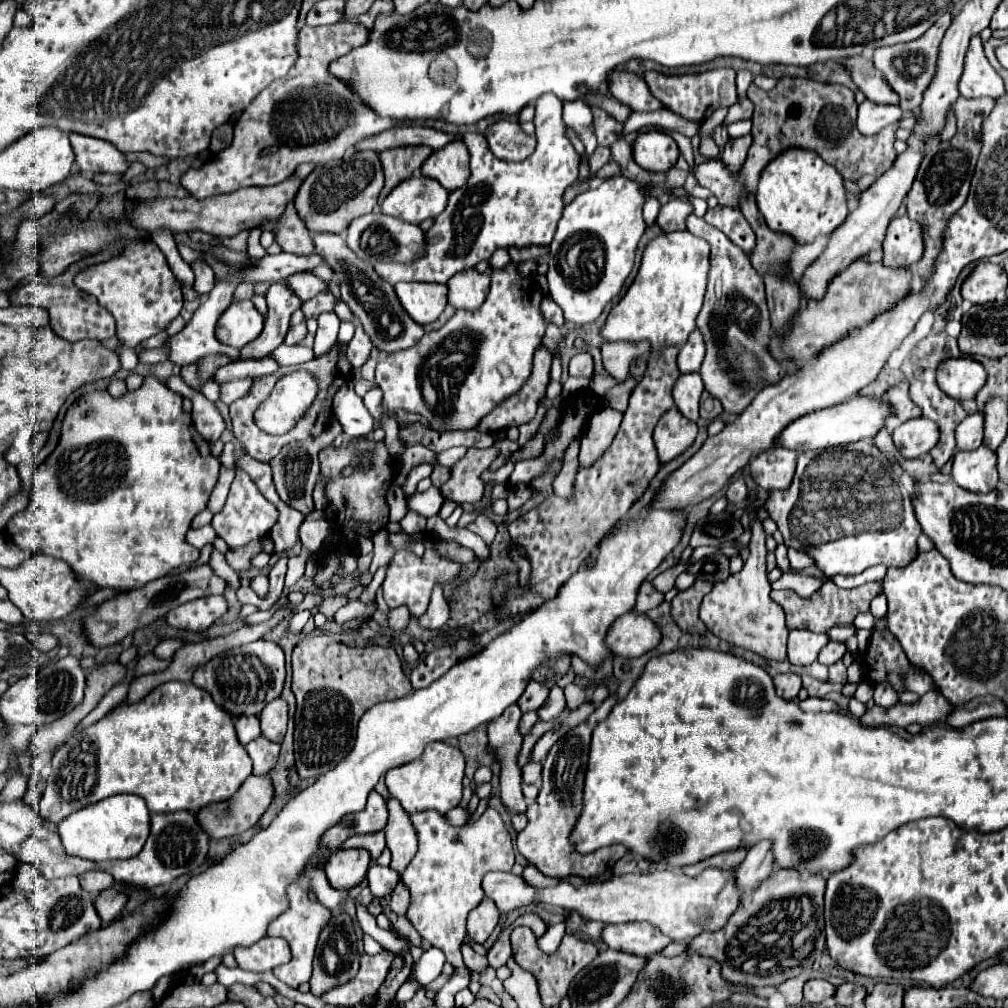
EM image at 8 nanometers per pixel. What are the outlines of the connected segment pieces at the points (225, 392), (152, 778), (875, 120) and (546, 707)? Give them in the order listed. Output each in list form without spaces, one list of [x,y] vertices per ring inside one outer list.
[[[239,379],[239,381],[229,381],[229,383],[221,383],[221,401],[225,405],[231,405],[233,401],[241,399],[243,395],[247,395],[247,391],[251,389],[251,379]]]
[[[167,681],[167,683],[161,683],[157,685],[147,697],[143,697],[141,701],[137,703],[121,703],[117,705],[115,709],[111,709],[105,717],[101,717],[99,721],[95,721],[93,725],[87,727],[87,731],[77,731],[69,741],[67,745],[63,745],[55,755],[53,755],[53,763],[51,763],[51,775],[47,777],[47,785],[45,785],[45,791],[39,799],[39,815],[49,819],[51,823],[59,825],[67,815],[71,815],[73,811],[79,811],[87,805],[93,805],[101,799],[107,799],[111,795],[119,795],[119,793],[133,793],[133,795],[139,795],[147,801],[147,807],[151,813],[173,813],[173,811],[179,811],[179,809],[185,809],[185,811],[193,811],[197,813],[201,807],[209,805],[209,803],[217,803],[217,801],[223,801],[223,799],[229,799],[241,785],[243,781],[251,775],[251,759],[247,755],[247,751],[243,749],[243,745],[237,741],[237,735],[235,735],[235,727],[233,727],[233,717],[227,715],[221,707],[217,707],[211,699],[211,695],[207,695],[207,691],[203,689],[197,689],[193,683],[181,683],[181,681]]]
[[[865,99],[859,105],[857,129],[863,135],[875,135],[883,127],[887,127],[899,119],[901,119],[901,109],[897,105],[879,105],[879,103]]]
[[[553,687],[547,701],[543,703],[543,707],[537,713],[543,715],[543,721],[553,721],[553,719],[561,717],[565,713],[565,709],[567,709],[567,705],[565,705],[565,697],[563,697],[563,689]]]

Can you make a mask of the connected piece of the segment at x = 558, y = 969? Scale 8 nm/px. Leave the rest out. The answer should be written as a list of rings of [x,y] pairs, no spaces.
[[[515,927],[511,931],[510,941],[513,951],[513,957],[517,961],[517,965],[521,969],[527,969],[531,971],[537,981],[539,981],[539,993],[541,993],[541,999],[543,999],[543,1005],[545,1007],[553,1007],[553,1005],[559,1005],[559,1001],[567,995],[567,989],[569,989],[569,983],[571,979],[575,977],[575,973],[579,973],[587,963],[591,963],[595,957],[597,957],[597,947],[589,941],[581,941],[573,935],[565,935],[559,949],[551,955],[543,953],[537,945],[537,937],[533,935],[533,931],[529,927]]]

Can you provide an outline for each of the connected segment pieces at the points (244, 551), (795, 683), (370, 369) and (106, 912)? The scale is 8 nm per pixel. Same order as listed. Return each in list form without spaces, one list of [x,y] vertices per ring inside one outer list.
[[[261,539],[251,541],[249,545],[245,545],[245,547],[241,547],[241,549],[227,551],[225,559],[227,559],[227,563],[229,563],[237,573],[241,573],[241,571],[245,571],[245,569],[251,567],[251,557],[253,557],[255,553],[259,553],[259,551],[261,551]]]
[[[785,673],[785,675],[777,675],[777,679],[773,679],[777,695],[783,699],[795,699],[799,689],[801,689],[801,677],[795,673]]]
[[[375,347],[371,351],[371,357],[368,359],[367,363],[359,369],[353,369],[352,378],[353,380],[369,380],[373,381],[375,379],[375,368],[377,365],[377,357],[379,350]]]
[[[107,889],[107,891],[103,891],[103,893],[97,897],[97,901],[95,901],[95,907],[97,907],[99,917],[101,917],[105,923],[117,919],[117,917],[121,915],[121,911],[125,909],[127,899],[129,899],[129,897],[127,897],[127,893],[123,893],[123,891],[117,891],[117,889]]]

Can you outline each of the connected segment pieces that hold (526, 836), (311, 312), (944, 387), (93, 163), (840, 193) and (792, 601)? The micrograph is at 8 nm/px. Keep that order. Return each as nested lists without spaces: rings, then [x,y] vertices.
[[[617,695],[607,697],[591,715],[587,721],[565,733],[549,751],[547,759],[543,761],[543,787],[535,799],[525,811],[527,815],[527,827],[517,835],[517,849],[519,853],[535,865],[543,875],[547,877],[567,877],[567,875],[581,875],[581,877],[593,877],[603,875],[613,869],[613,863],[621,859],[627,853],[627,847],[613,845],[603,847],[599,851],[593,851],[589,855],[581,855],[573,841],[569,839],[575,823],[583,809],[583,781],[589,761],[589,745],[591,745],[591,733],[597,727],[599,721],[603,721],[613,705],[617,703]]]
[[[323,291],[323,293],[315,295],[313,299],[309,299],[307,303],[303,303],[301,309],[303,309],[305,317],[319,317],[319,313],[323,313],[323,311],[333,311],[333,307],[335,307],[335,297],[333,297],[333,293]]]
[[[971,357],[945,359],[937,367],[939,389],[957,401],[973,399],[977,391],[985,385],[985,381],[987,381],[985,367]]]
[[[69,135],[69,139],[79,171],[123,175],[129,169],[129,161],[125,159],[125,155],[111,147],[111,143],[103,139],[91,139],[87,135]]]
[[[791,147],[769,161],[757,185],[757,207],[773,231],[783,231],[799,243],[811,243],[817,235],[833,233],[847,217],[843,177],[815,151]]]
[[[827,579],[823,587],[807,599],[799,597],[795,591],[773,591],[773,601],[783,603],[789,629],[807,629],[813,633],[825,633],[833,625],[853,625],[853,619],[857,617],[857,613],[869,611],[871,599],[877,597],[881,591],[883,591],[881,583],[865,583],[857,589],[841,589],[831,579]]]

